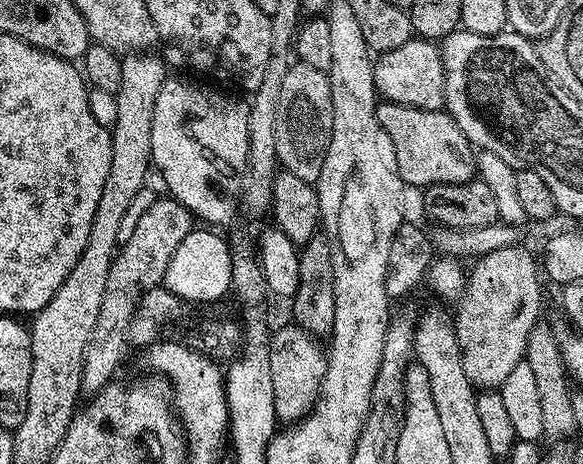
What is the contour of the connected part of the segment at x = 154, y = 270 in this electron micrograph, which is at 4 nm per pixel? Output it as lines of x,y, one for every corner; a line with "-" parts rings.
160,195
138,219
129,239
121,244
117,255
107,272
105,294
102,297
101,310
98,311
97,322
91,331
90,341
83,355
81,392
91,395
111,384
117,376
117,369
128,349
127,339
130,321
134,311
146,291
163,286
166,267
170,267
170,259
174,259
174,251
178,251
178,243
186,239
194,228
194,218
189,209
182,207
170,195

